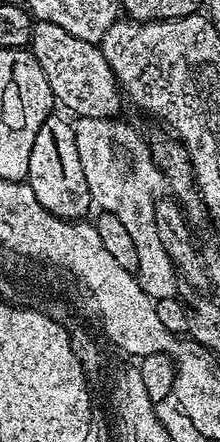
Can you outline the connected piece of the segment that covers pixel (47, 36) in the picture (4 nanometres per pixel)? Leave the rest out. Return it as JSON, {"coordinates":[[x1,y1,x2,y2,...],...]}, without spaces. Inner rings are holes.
{"coordinates":[[38,20,30,36,28,50,36,62,40,62,40,70,44,70,48,86,52,86,55,101,61,107,63,104,67,113,75,112,73,115,78,118,101,120,117,117,121,113,118,111,124,105,124,93,98,44,84,42,84,38,76,38,52,22]]}

